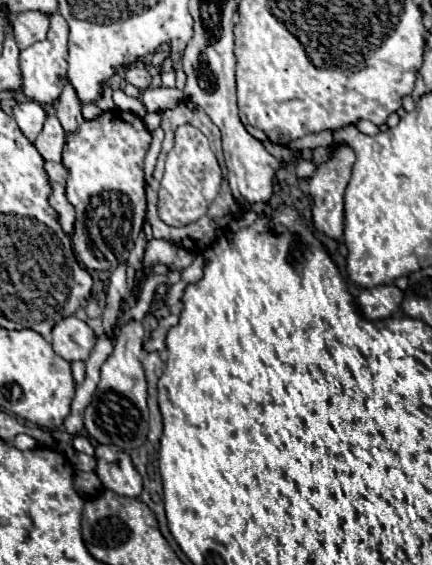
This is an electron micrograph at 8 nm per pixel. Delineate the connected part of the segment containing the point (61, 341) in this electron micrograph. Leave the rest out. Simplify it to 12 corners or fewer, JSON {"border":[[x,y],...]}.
{"border":[[75,315],[51,333],[53,351],[69,363],[87,361],[97,337]]}

